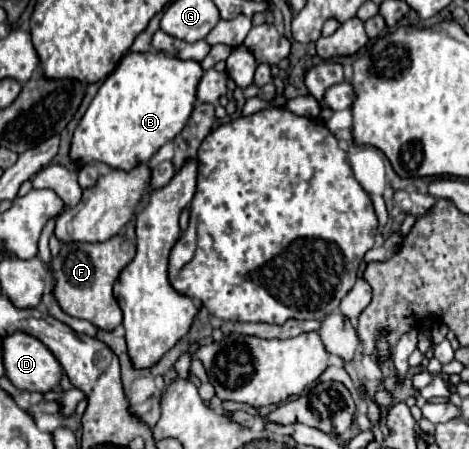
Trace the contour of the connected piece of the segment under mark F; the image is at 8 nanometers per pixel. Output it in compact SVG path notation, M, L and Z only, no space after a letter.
M115 235L103 243L63 243L59 255L51 259L55 301L67 315L87 319L101 331L113 331L121 323L121 309L113 297L113 283L123 267L133 261L133 257L135 243L121 235Z

